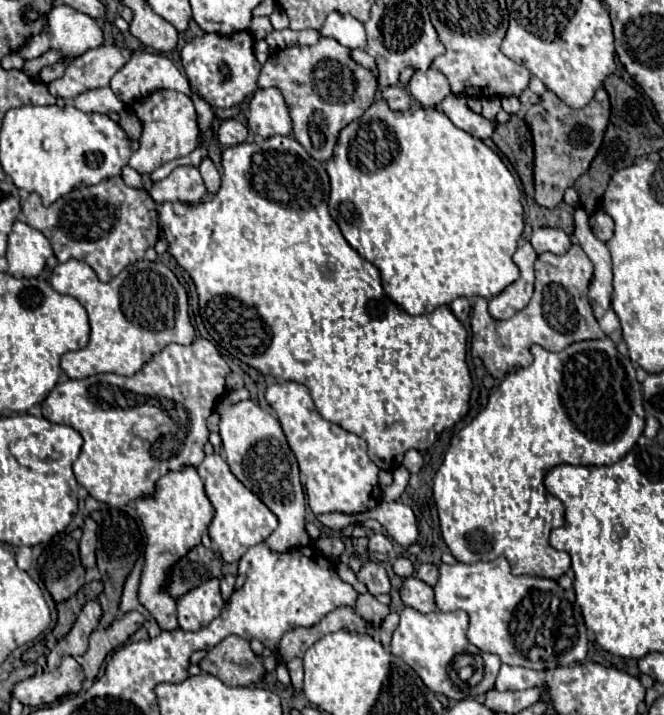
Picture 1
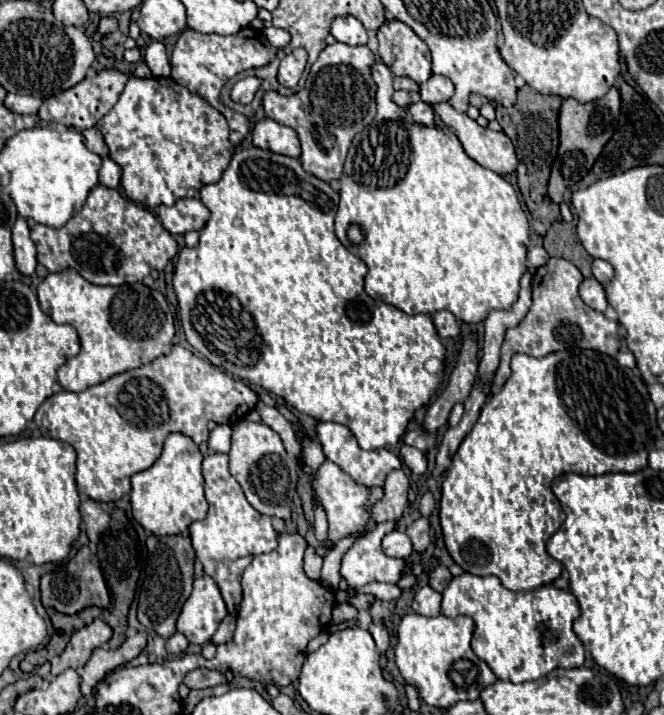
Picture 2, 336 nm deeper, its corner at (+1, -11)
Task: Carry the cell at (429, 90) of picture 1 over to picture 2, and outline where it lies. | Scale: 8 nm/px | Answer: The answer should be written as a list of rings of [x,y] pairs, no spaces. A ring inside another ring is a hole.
[[[431,75],[425,83],[421,83],[421,99],[429,105],[441,103],[441,101],[449,101],[453,95],[453,83],[447,77],[441,75]]]

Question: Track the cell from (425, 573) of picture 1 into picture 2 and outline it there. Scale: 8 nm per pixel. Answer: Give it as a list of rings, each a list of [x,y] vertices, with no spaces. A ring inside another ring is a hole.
[[[439,565],[439,567],[429,575],[429,585],[431,585],[435,591],[441,593],[451,579],[453,579],[453,575],[449,573],[449,569],[443,567],[443,565]]]

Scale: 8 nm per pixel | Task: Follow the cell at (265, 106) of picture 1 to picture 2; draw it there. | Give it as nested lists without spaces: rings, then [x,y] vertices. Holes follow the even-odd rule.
[[[269,117],[257,121],[251,135],[253,135],[253,145],[259,149],[269,149],[273,153],[281,153],[289,157],[301,155],[297,133],[291,127],[285,127]]]

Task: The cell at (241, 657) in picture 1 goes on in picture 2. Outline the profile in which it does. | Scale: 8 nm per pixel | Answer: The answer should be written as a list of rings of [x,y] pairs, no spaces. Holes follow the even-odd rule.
[[[195,669],[195,671],[189,671],[185,677],[185,685],[189,689],[205,689],[205,687],[215,687],[223,683],[227,683],[225,675],[211,669]]]

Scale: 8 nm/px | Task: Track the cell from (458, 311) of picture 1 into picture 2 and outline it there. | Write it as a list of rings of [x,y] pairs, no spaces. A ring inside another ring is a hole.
[[[437,311],[433,315],[433,323],[435,323],[439,337],[443,339],[459,335],[459,321],[455,319],[455,315],[451,315],[451,311]]]

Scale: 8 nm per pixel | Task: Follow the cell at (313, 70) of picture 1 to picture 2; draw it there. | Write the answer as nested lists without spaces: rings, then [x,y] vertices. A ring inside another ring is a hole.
[[[345,43],[327,45],[319,59],[313,63],[307,85],[295,95],[279,95],[267,91],[263,95],[265,115],[281,125],[295,129],[301,141],[301,163],[303,169],[323,181],[339,179],[343,173],[343,161],[347,149],[357,131],[361,131],[375,117],[375,81],[371,79],[371,63],[375,55],[369,47],[351,47]]]

